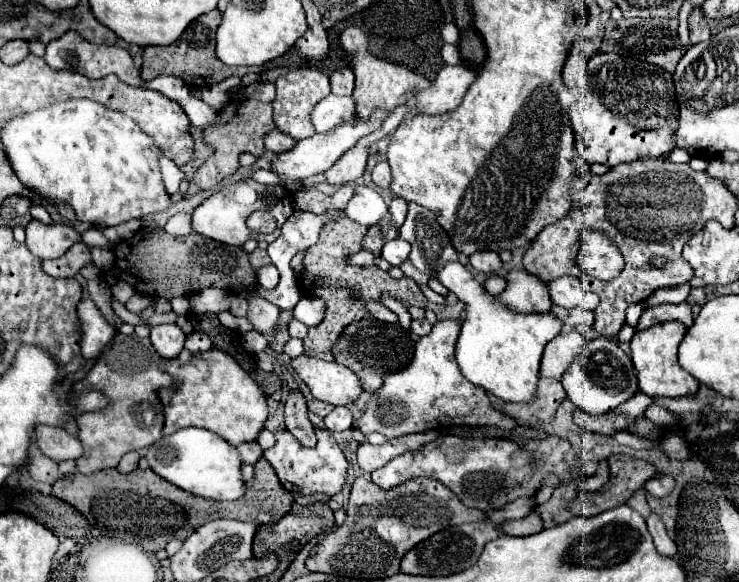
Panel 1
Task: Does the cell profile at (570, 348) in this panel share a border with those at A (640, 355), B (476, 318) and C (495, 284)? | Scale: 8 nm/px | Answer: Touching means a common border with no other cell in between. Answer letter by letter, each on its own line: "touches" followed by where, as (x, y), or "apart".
A: apart
B: touches (543, 352)
C: apart

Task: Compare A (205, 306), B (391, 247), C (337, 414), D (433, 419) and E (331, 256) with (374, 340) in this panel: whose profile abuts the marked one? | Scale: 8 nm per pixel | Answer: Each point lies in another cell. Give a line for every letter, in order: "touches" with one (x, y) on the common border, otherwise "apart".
A: apart
B: apart
C: apart
D: touches (398, 371)
E: touches (343, 331)

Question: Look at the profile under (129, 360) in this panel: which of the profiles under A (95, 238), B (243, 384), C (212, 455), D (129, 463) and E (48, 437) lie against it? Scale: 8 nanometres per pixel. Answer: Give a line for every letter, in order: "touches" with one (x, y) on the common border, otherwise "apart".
A: apart
B: touches (162, 389)
C: touches (153, 443)
D: touches (126, 453)
E: touches (82, 448)

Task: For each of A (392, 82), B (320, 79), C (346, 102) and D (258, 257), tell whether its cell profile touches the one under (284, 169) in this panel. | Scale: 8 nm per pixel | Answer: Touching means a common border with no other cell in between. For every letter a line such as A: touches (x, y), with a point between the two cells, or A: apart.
A: touches (372, 111)
B: touches (307, 137)
C: touches (336, 125)
D: apart

